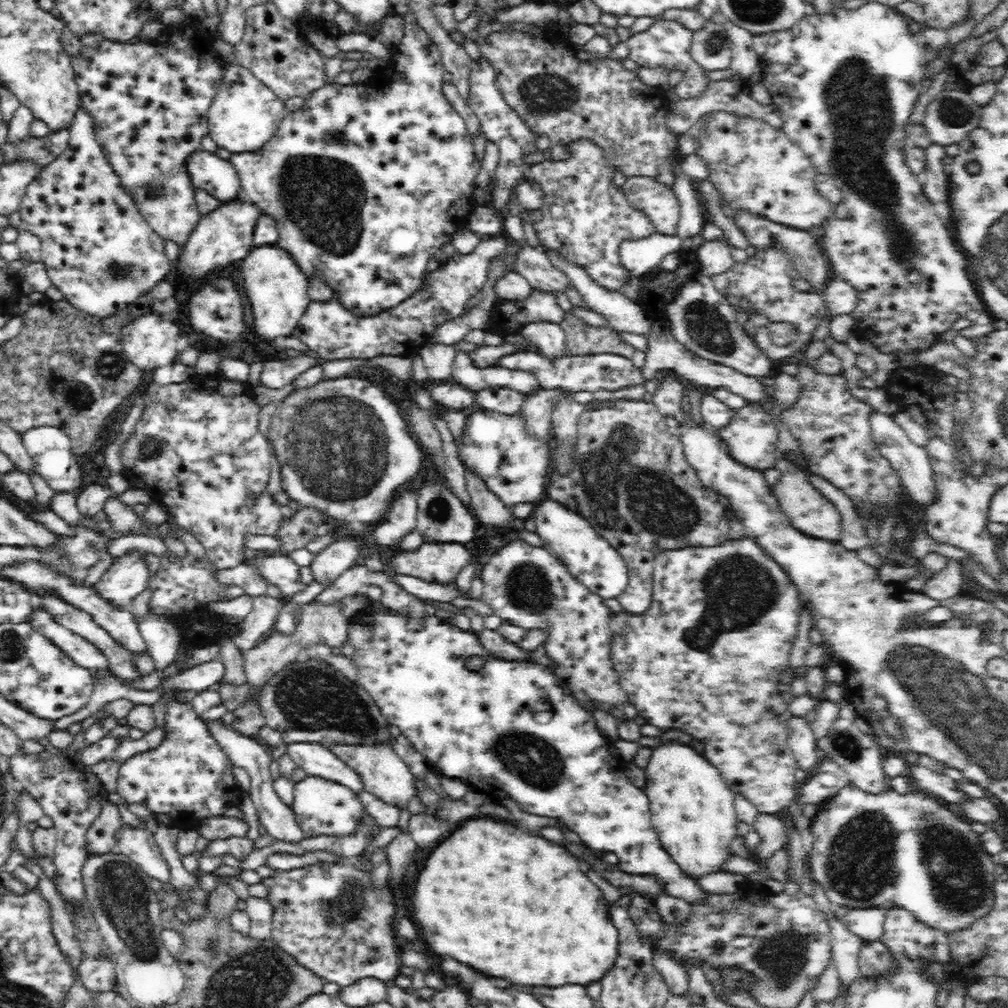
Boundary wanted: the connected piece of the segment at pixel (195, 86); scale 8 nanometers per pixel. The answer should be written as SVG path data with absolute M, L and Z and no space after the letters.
M104 40L95 48L84 47L81 56L73 57L73 62L81 104L86 106L92 115L98 143L120 177L122 188L132 197L136 209L156 234L183 246L201 214L194 200L196 187L188 177L182 162L192 150L201 148L202 137L209 134L208 111L220 88L223 68L188 68L184 72L198 74L198 78L182 78L178 68L172 68L168 64L168 56L172 52L167 52L166 48L168 46L161 42L152 46L147 41L132 44Z

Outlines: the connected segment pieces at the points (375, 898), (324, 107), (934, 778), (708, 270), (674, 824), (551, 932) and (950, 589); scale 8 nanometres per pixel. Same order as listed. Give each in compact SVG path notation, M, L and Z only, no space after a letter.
M348 864L306 865L300 869L279 871L274 878L263 879L270 887L267 898L274 905L275 922L272 938L300 964L307 966L324 980L340 986L350 986L363 978L382 981L394 979L402 965L400 947L393 944L395 932L392 928L395 898L390 888L377 894L371 880Z
M412 12L403 16L403 19L405 20L405 33L401 38L401 43L394 47L392 56L394 64L402 64L406 66L404 70L410 70L408 92L402 92L404 86L394 82L394 88L388 86L382 90L382 100L380 100L376 96L370 96L362 86L340 85L333 81L325 81L322 86L308 92L303 106L300 106L298 110L287 112L286 116L280 120L274 136L266 144L258 150L232 152L228 159L237 172L241 194L247 200L255 202L265 214L274 216L277 220L279 239L276 244L287 248L287 251L296 259L296 263L300 264L300 269L304 271L304 274L322 275L332 291L340 295L342 303L360 314L374 314L374 312L398 305L421 286L422 275L426 273L427 263L431 256L439 247L450 242L454 232L466 226L467 216L471 207L474 206L472 196L472 190L475 188L474 179L481 166L481 159L476 156L473 137L468 132L464 118L456 112L442 93L441 85L445 69L438 46L428 37Z
M914 763L907 764L907 768L908 774L906 775L916 782L916 786L920 786L922 790L932 792L932 794L952 802L952 806L954 806L954 802L968 797L962 791L957 790L956 782L952 778L939 774L936 770L930 770L930 768L922 766L922 764Z
M724 232L724 240L704 241L694 251L697 259L698 271L710 277L712 274L719 274L732 268L735 264L732 258L732 244Z
M679 743L653 749L646 770L646 794L654 830L670 858L693 880L719 873L730 858L730 844L737 836L738 818L732 791L702 755Z
M468 820L464 822L446 842L442 842L430 858L426 860L424 870L420 872L414 888L414 920L420 928L424 928L424 938L430 948L452 960L468 964L488 976L506 978L512 984L526 984L526 986L564 986L564 984L590 984L600 980L604 974L614 968L620 956L619 932L614 926L613 917L610 918L610 906L606 904L604 894L600 888L578 868L578 862L566 852L566 848L556 846L540 836L530 836L516 826L494 822L494 820Z
M950 559L943 570L940 570L930 580L926 581L921 592L938 600L945 600L950 596L960 594L960 585L964 581L960 568L959 561Z

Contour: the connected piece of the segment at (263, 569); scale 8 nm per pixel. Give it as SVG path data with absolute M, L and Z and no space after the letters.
M274 552L260 553L256 556L256 558L244 558L244 560L242 560L240 563L250 567L254 573L258 573L258 575L260 575L260 577L262 577L266 583L269 585L274 585L286 597L292 595L295 592L303 590L306 586L298 580L299 566L296 565L294 561L292 561L292 558L289 558L286 555Z

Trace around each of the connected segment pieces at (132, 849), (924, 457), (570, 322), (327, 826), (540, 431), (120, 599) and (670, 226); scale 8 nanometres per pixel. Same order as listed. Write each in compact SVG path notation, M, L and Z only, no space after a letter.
M126 828L119 836L118 852L128 856L149 877L164 884L172 882L168 861L148 830Z
M877 411L871 417L873 438L879 446L879 451L889 460L907 493L918 504L925 506L937 501L937 484L935 474L925 446L917 446L910 441L906 432L890 415L880 414Z
M568 313L560 325L566 334L568 355L620 354L630 358L640 369L644 362L644 353L624 342L609 328L594 328L583 323L575 315Z
M306 776L294 786L294 800L290 809L294 812L298 827L308 837L336 837L363 835L368 833L364 827L364 804L360 794L354 793L348 786L318 776Z
M560 386L552 388L538 387L538 392L529 393L522 406L527 425L533 434L542 438L551 438L551 416L562 400L574 400L574 391Z
M135 547L114 557L111 566L105 570L94 589L114 604L129 607L133 597L146 589L151 581L147 554L150 553Z
M627 177L622 187L631 204L651 218L659 233L677 234L680 205L670 185L650 177Z

